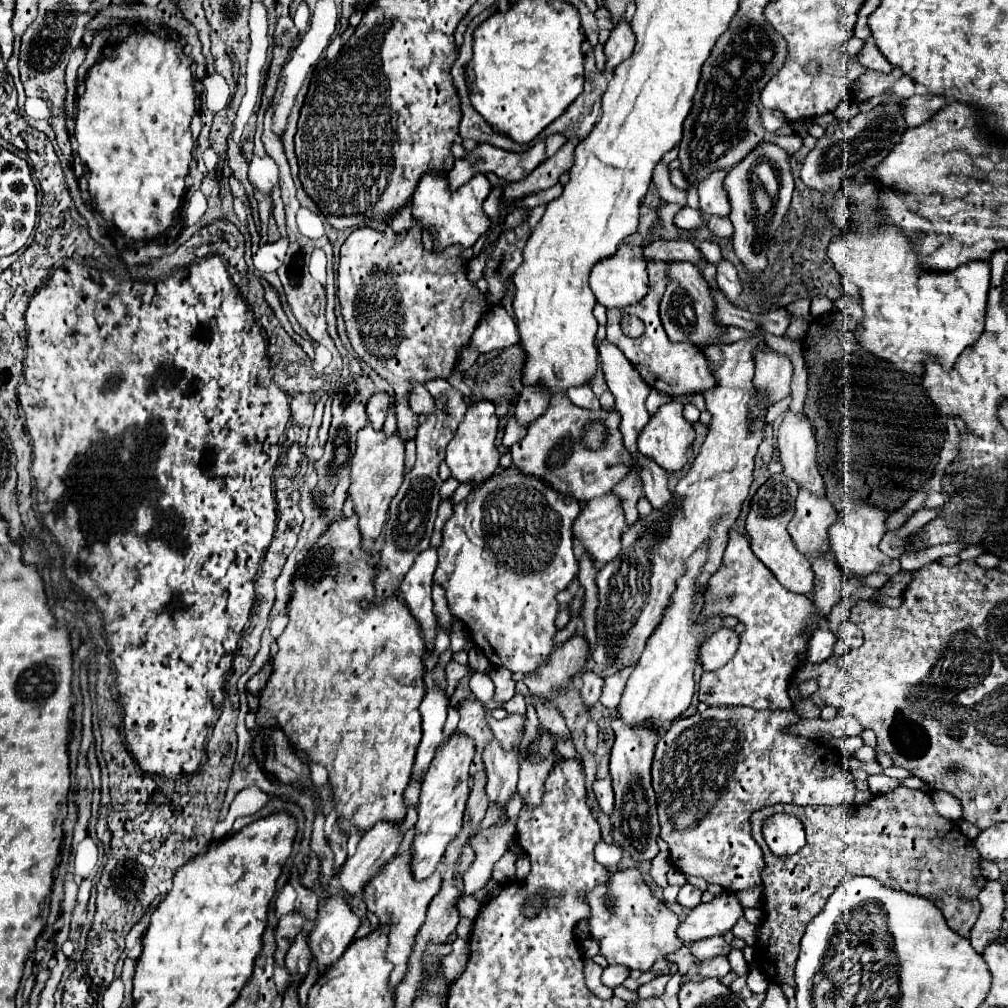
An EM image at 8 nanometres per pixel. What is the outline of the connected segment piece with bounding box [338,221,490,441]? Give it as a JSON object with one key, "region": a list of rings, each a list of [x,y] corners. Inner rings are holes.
{"region":[[[414,221],[406,233],[388,233],[372,227],[356,229],[340,249],[338,267],[338,301],[342,307],[348,339],[354,353],[392,385],[396,393],[394,411],[398,417],[398,433],[404,441],[412,439],[418,429],[418,415],[408,405],[410,387],[416,383],[426,385],[438,377],[448,379],[456,371],[460,353],[468,347],[478,321],[490,311],[486,293],[478,291],[476,283],[468,279],[462,247],[450,245],[440,253],[428,253],[420,241],[420,233],[420,221]]]}

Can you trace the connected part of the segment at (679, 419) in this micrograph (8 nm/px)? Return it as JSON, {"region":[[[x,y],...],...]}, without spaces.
{"region":[[[670,401],[662,405],[648,421],[648,425],[642,429],[638,437],[638,449],[652,461],[656,461],[660,467],[664,467],[668,473],[680,471],[684,467],[684,461],[692,457],[692,443],[694,443],[694,429],[682,415],[682,403]]]}

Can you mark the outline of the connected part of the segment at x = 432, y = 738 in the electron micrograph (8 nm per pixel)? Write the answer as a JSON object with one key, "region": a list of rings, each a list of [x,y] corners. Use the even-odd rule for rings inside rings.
{"region":[[[430,685],[426,691],[426,697],[420,705],[422,715],[422,741],[416,751],[416,763],[410,777],[408,787],[404,789],[404,805],[406,807],[418,807],[420,799],[420,783],[426,775],[426,769],[430,767],[430,761],[434,757],[436,747],[444,741],[444,721],[446,721],[446,709],[448,709],[448,697],[444,691],[440,691],[436,685]]]}

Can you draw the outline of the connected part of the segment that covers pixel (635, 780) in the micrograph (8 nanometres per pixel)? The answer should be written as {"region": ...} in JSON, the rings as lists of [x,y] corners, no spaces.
{"region":[[[618,711],[612,715],[610,727],[614,729],[614,745],[612,745],[612,757],[610,757],[610,777],[616,793],[616,809],[610,815],[612,819],[612,837],[616,845],[620,845],[628,855],[632,855],[634,861],[652,861],[658,855],[658,813],[656,813],[656,797],[652,789],[652,777],[650,777],[650,765],[654,759],[654,745],[658,743],[660,733],[654,733],[654,729],[630,729],[618,717]]]}

